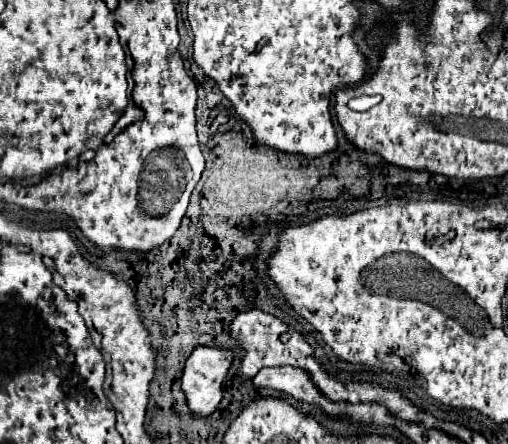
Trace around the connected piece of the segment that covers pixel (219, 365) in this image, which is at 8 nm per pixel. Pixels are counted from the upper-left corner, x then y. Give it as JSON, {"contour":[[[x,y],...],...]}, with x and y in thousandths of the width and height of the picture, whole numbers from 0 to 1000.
{"contour":[[[386,782],[370,804],[358,881],[378,930],[409,939],[437,903],[437,863],[457,827],[461,791],[429,782]]]}

